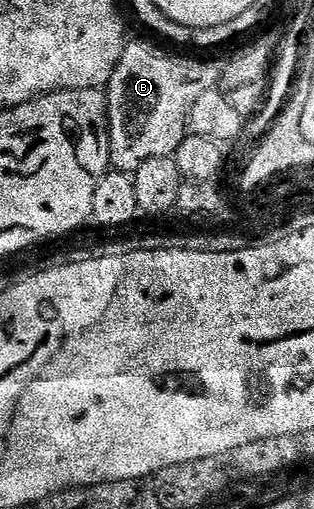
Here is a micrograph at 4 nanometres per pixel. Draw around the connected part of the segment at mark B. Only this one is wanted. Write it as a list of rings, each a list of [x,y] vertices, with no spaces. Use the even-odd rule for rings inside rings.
[[[131,42],[124,45],[121,60],[113,68],[111,78],[105,87],[107,100],[107,121],[105,123],[105,141],[111,151],[111,166],[119,172],[134,172],[145,160],[170,158],[178,146],[189,134],[187,117],[193,104],[211,74],[210,61],[198,62],[195,58],[178,58],[175,54],[166,54],[158,50],[151,42]]]

